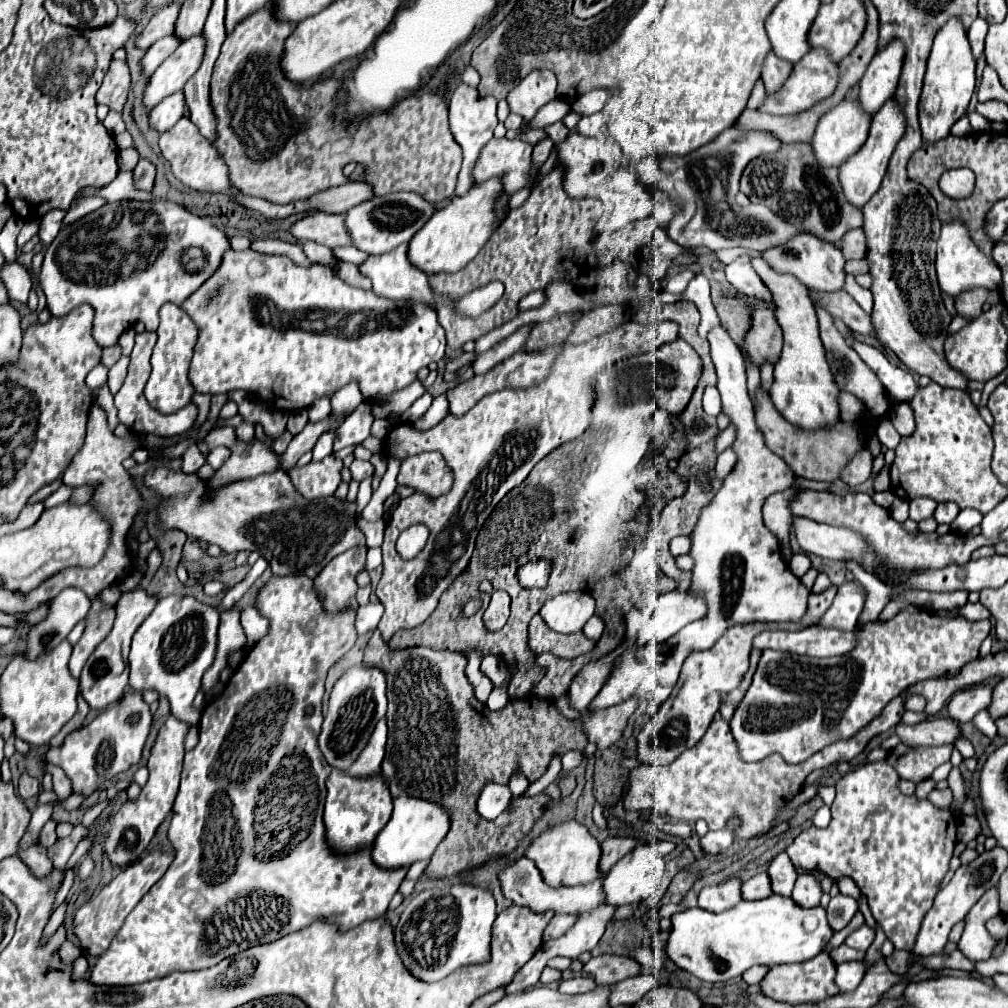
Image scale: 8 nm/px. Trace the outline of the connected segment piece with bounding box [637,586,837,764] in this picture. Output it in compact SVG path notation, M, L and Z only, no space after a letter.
M835 586L827 588L821 594L811 592L808 598L807 616L803 618L803 622L751 622L745 626L735 626L725 636L721 636L713 648L689 654L689 658L683 664L675 696L671 696L667 700L667 704L665 704L667 708L659 708L657 718L653 720L653 726L643 728L637 736L639 760L643 764L669 764L681 752L695 746L703 738L703 734L705 734L707 726L711 724L715 712L719 710L723 698L741 684L741 680L749 668L749 654L753 648L753 638L765 630L781 630L781 628L797 630L797 628L815 624L823 616L823 612L832 605L835 592L837 592Z

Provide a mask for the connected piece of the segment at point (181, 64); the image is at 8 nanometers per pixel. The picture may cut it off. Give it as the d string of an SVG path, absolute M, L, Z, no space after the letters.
M203 36L183 40L181 46L155 70L143 92L143 104L147 110L177 90L183 90L183 84L193 76L193 72L197 72L203 60L203 48Z

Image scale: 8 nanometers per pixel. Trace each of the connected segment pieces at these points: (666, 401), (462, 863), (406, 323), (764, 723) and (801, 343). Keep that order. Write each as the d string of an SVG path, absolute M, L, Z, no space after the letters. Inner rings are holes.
M677 338L669 344L659 346L657 350L649 350L645 354L625 360L625 368L617 378L619 384L615 386L617 404L625 406L629 400L641 402L647 398L655 398L659 408L667 410L673 416L679 416L683 408L689 404L689 398L693 396L699 376L701 376L699 354L683 338Z
M375 630L367 648L365 648L365 666L375 666L387 674L387 722L389 722L389 740L387 740L387 754L383 760L381 776L389 782L391 796L397 798L401 794L423 798L443 806L451 816L449 834L437 846L431 856L431 862L425 868L427 878L453 878L463 872L475 870L487 864L495 856L511 854L519 842L529 834L533 824L553 804L549 794L537 794L533 798L517 798L510 811L504 811L502 817L495 820L485 820L475 812L475 800L485 786L485 782L495 780L499 784L507 784L513 770L519 768L529 782L539 780L555 754L563 756L569 750L583 752L587 746L585 730L581 721L569 721L557 714L557 706L551 700L543 700L537 696L527 696L521 700L511 700L505 708L491 712L485 704L481 704L473 696L473 686L465 674L467 658L455 652L439 652L425 646L415 646L407 650L391 652L389 646L383 642L381 634Z
M229 250L223 256L221 268L197 290L193 292L181 308L193 316L199 326L199 340L195 346L195 358L191 362L189 378L195 386L195 392L229 392L229 390L247 390L255 392L271 408L307 408L323 396L335 394L349 382L357 382L365 400L371 402L383 400L385 396L407 388L417 380L417 372L429 362L439 362L445 354L445 330L437 320L437 312L409 300L389 300L373 294L373 290L353 288L347 282L341 282L333 268L327 264L311 264L309 268L293 264L285 256L261 254L257 256L265 264L265 274L251 276L249 264L255 260L255 252L235 252ZM363 316L369 322L357 332L349 330L349 336L343 330L333 332L313 332L307 330L317 318L355 318Z
M909 604L905 606L899 614L895 614L891 620L873 620L873 622L867 622L867 624L861 624L855 628L855 638L857 638L857 646L845 654L845 656L833 656L833 658L807 658L807 656L797 656L797 654L789 654L789 652L775 652L775 650L763 650L763 656L759 660L759 666L757 666L757 672L753 676L753 682L751 682L751 688L747 690L745 698L741 700L739 708L735 710L735 716L731 718L731 732L733 732L733 738L737 742L737 748L739 748L739 754L743 760L761 760L769 754L781 754L785 758L787 764L799 764L799 762L805 762L809 756L813 756L815 752L823 750L825 746L841 740L841 738L851 738L853 734L857 734L863 726L867 726L873 718L877 718L881 714L881 710L885 708L885 704L889 704L895 696L899 696L907 686L915 684L915 682L921 682L921 680L927 680L927 678L937 678L937 676L943 676L943 674L955 674L965 662L973 660L977 654L979 654L979 646L981 642L985 640L985 636L989 634L991 630L991 622L989 620L967 620L963 616L959 616L959 608L955 610L947 610L949 616L939 616L935 612L929 612L929 610L921 610L919 606L915 604Z
M759 256L751 258L755 272L769 286L775 304L777 322L783 328L783 352L775 364L775 380L771 384L771 400L781 416L803 430L821 430L839 424L839 386L833 382L833 372L825 358L825 348L819 338L819 322L809 290L791 274L777 274Z

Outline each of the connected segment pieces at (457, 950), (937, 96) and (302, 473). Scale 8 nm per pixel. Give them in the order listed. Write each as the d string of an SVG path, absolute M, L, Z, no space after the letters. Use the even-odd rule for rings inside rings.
M453 884L443 890L423 890L405 906L395 926L399 958L405 968L423 982L443 980L461 966L485 964L491 958L491 926L495 918L495 898L485 888Z
M949 20L935 36L927 72L923 82L923 94L919 100L919 124L925 144L935 144L949 136L951 126L967 112L971 94L975 90L975 58L967 40L967 30L959 20Z
M331 454L321 462L309 462L303 468L297 466L291 468L289 476L301 496L305 496L307 500L315 500L315 498L325 498L335 494L341 482L341 474L339 474L341 468L343 462Z

